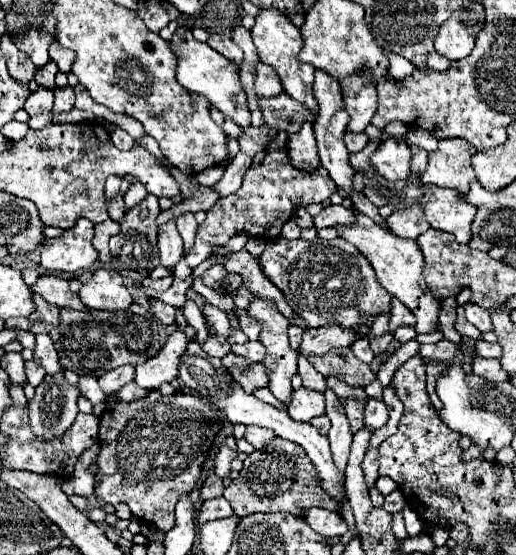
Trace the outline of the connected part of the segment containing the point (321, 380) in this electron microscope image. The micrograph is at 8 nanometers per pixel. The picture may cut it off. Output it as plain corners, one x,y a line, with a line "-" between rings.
299,356
299,376
303,378
303,386
309,390
317,390
317,392
325,392
325,376
319,374
309,360
305,360
303,356

